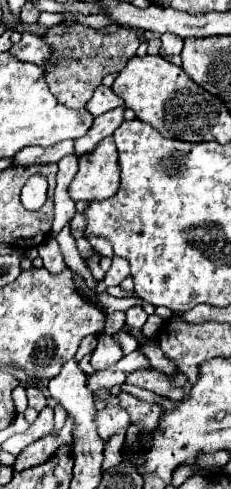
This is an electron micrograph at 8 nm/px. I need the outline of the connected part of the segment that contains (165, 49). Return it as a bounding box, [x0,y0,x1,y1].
[161,33,183,55]

